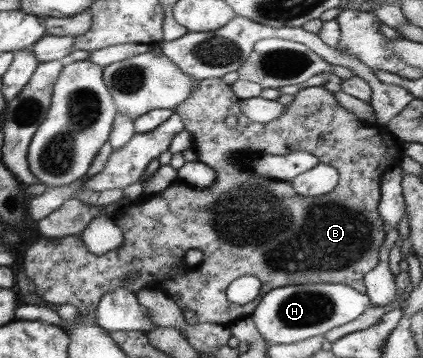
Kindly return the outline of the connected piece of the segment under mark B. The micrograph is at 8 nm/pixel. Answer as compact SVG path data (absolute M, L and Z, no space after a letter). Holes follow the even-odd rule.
M221 78L197 81L193 93L189 93L185 101L173 107L173 112L178 114L183 128L192 137L191 147L196 153L196 160L214 170L213 184L196 189L176 179L161 192L119 208L109 217L121 231L121 246L105 254L93 255L87 251L81 242L80 233L63 238L38 239L25 248L21 266L22 273L33 284L39 298L56 305L72 304L78 313L87 313L95 310L105 293L117 287L125 287L135 294L143 287L159 288L181 309L183 319L189 325L210 322L228 327L232 322L250 316L255 309L255 302L237 305L226 299L228 284L243 275L253 275L261 280L259 298L273 288L293 282L341 283L361 294L365 293L366 288L361 279L377 264L379 248L386 235L385 224L377 213L380 175L397 164L403 154L402 142L385 128L361 121L341 107L333 93L315 86L299 89L281 116L267 124L249 121L241 113L239 99L233 95L230 85ZM227 115L237 119L235 128L225 126L223 119ZM299 150L309 152L317 158L317 162L337 169L338 181L333 190L321 196L303 198L288 181L255 176L251 169L241 163L243 158L250 158L251 155L286 155ZM193 249L202 252L203 259L197 267L184 268L183 255Z

